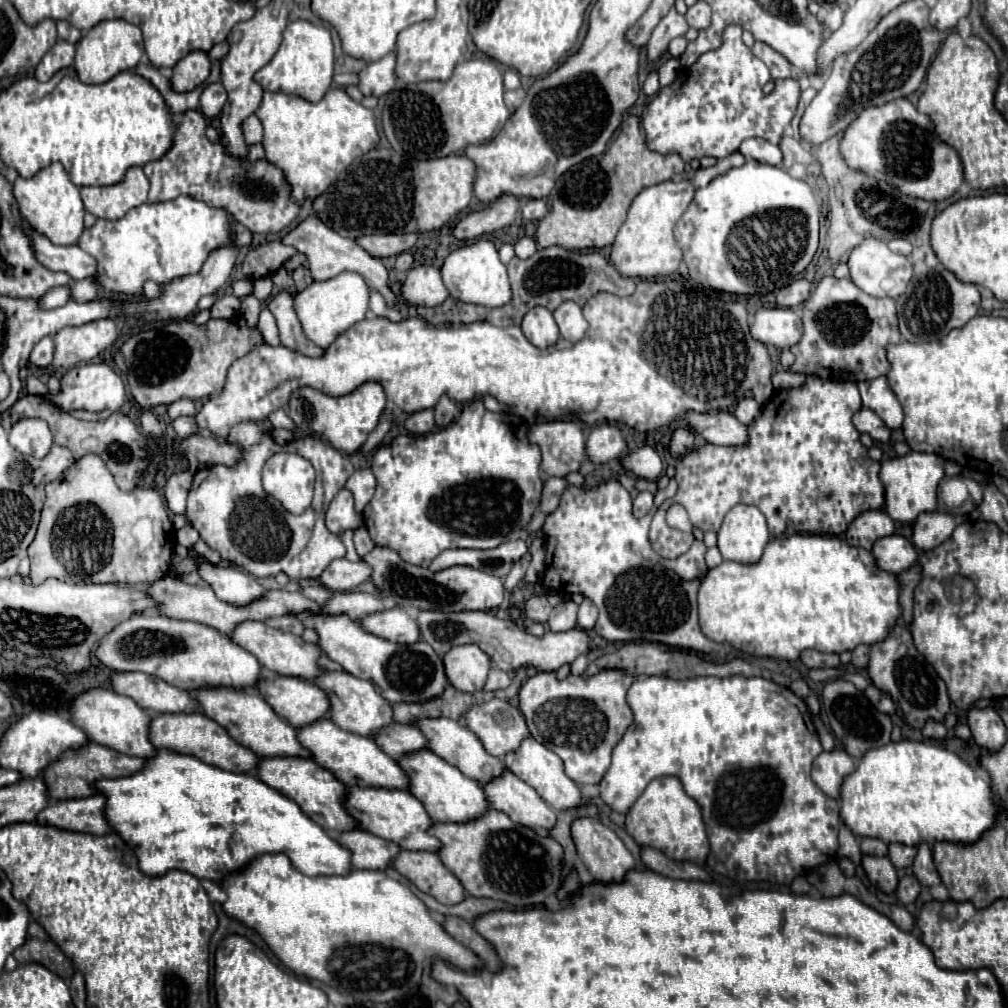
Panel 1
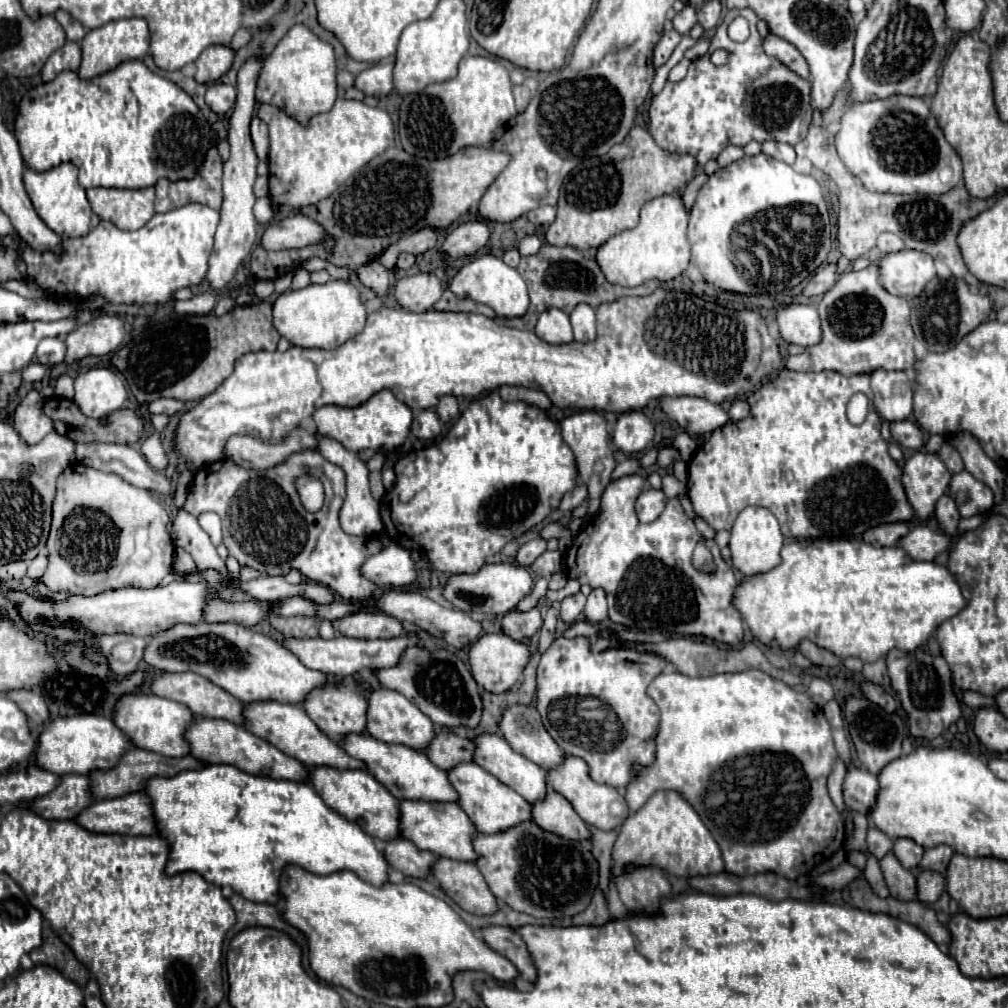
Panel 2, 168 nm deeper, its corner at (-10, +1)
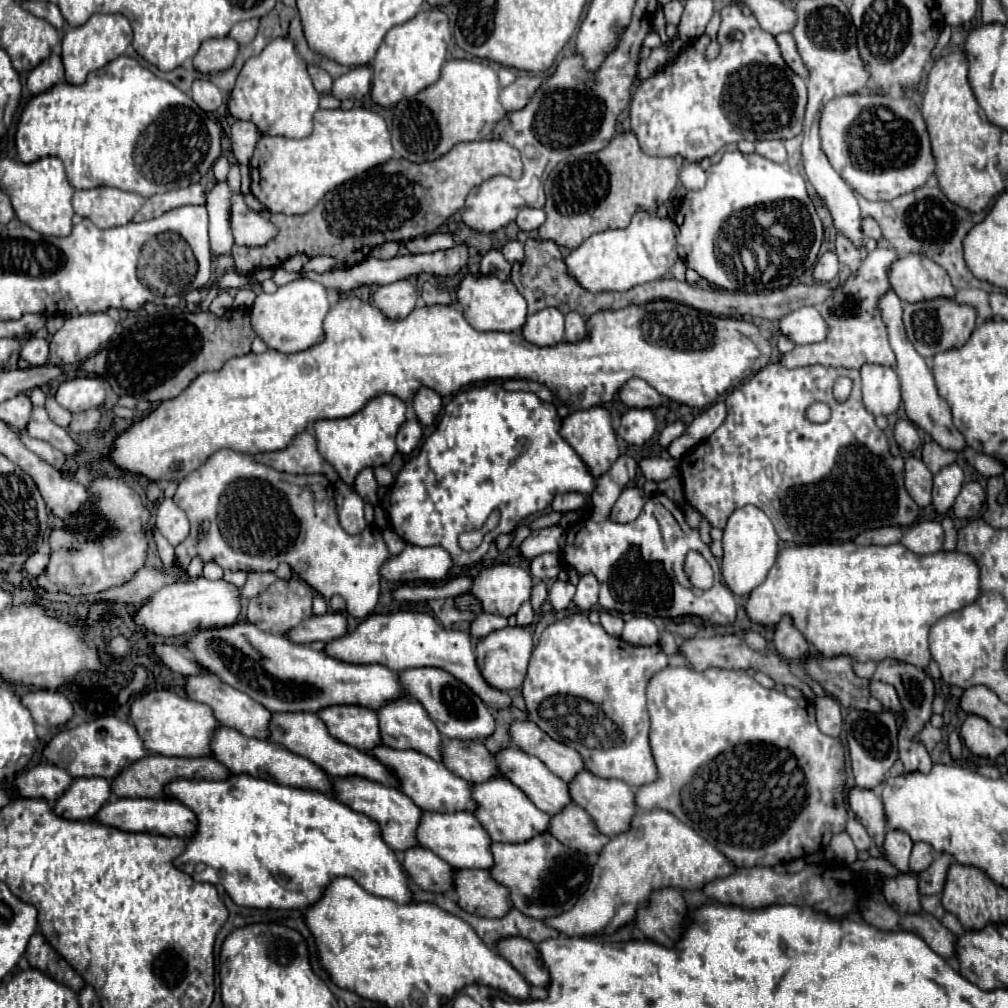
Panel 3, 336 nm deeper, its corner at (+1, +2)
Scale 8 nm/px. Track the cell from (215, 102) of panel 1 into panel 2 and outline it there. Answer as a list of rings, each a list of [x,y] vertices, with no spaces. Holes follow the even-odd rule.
[[[213,83],[213,85],[209,85],[209,89],[205,93],[205,103],[217,115],[225,115],[235,105],[235,97],[237,97],[235,87],[225,85],[225,83]]]

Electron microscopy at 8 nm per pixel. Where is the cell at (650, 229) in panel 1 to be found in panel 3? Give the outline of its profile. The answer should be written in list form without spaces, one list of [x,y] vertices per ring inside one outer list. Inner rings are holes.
[[[638,208],[630,226],[592,234],[582,246],[566,256],[566,266],[570,266],[570,274],[574,274],[574,278],[586,286],[586,290],[596,294],[604,290],[624,292],[638,284],[660,280],[668,274],[676,260],[678,252],[674,222],[668,216],[660,218],[656,212]]]

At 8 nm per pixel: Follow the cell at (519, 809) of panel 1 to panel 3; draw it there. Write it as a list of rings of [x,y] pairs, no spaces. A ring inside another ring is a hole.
[[[574,802],[566,804],[558,814],[550,816],[548,832],[564,846],[580,850],[584,854],[598,854],[602,846],[610,840],[596,830],[592,818]]]

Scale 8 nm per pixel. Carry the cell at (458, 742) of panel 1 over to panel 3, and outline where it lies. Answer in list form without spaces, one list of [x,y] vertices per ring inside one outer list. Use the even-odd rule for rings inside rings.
[[[508,746],[508,748],[502,748],[500,752],[494,754],[494,760],[496,760],[496,768],[498,772],[510,780],[514,786],[518,786],[532,802],[536,808],[540,808],[542,812],[546,814],[556,814],[562,810],[564,804],[570,802],[570,796],[568,796],[568,790],[566,790],[566,782],[562,778],[558,778],[556,774],[552,774],[538,758],[522,752],[520,748],[514,748],[514,746]]]

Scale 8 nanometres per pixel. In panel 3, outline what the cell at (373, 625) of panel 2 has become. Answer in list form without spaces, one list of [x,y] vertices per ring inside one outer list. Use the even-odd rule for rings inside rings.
[[[326,612],[322,616],[312,616],[306,622],[302,622],[302,626],[298,626],[298,630],[294,630],[294,634],[286,634],[292,642],[314,642],[314,640],[322,640],[322,642],[330,642],[334,638],[340,638],[348,632],[348,618],[342,612]]]

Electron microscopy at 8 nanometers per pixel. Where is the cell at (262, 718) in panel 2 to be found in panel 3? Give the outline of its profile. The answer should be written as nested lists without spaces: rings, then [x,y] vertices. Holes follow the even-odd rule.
[[[274,712],[270,718],[270,742],[280,744],[284,748],[288,748],[290,752],[308,758],[310,762],[314,762],[318,768],[322,768],[328,776],[332,778],[344,778],[344,776],[362,776],[386,786],[398,786],[394,774],[390,774],[376,758],[372,758],[366,752],[360,752],[352,746],[346,746],[342,742],[338,742],[336,738],[332,738],[324,726],[324,722],[314,714],[290,714],[290,712]]]

